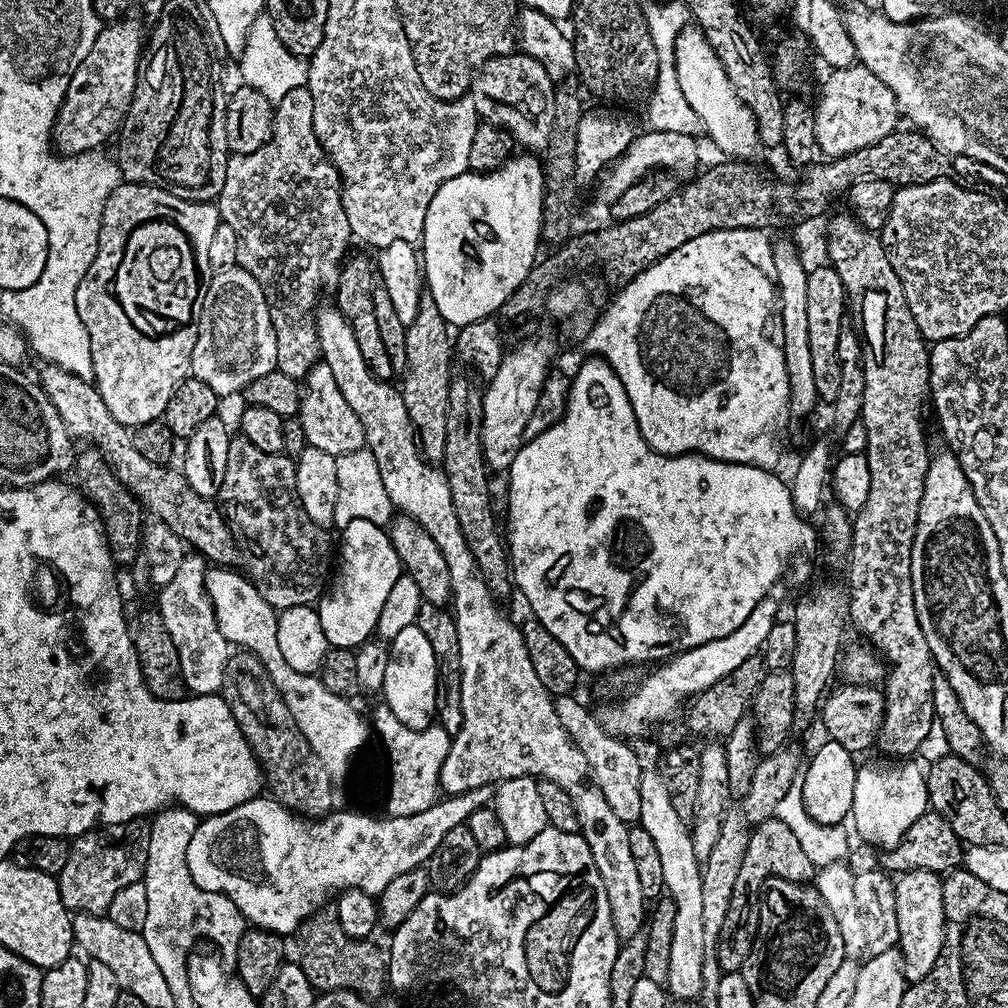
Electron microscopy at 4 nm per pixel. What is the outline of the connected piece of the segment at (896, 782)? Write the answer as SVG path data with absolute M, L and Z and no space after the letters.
M884 762L888 764L863 764L856 769L854 802L850 820L856 823L854 832L868 844L877 844L880 850L889 850L906 834L910 826L929 811L928 781L919 763Z

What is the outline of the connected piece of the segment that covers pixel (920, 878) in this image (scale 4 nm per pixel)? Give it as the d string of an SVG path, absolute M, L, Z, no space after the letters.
M913 868L895 877L896 917L898 918L898 951L908 982L924 980L938 962L944 945L943 879L930 870Z

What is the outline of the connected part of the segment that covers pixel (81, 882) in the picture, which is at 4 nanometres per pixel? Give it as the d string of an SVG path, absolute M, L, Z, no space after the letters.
M129 822L126 824L110 824L100 826L91 832L83 832L71 841L66 858L66 866L62 866L59 874L62 902L69 910L82 912L107 913L110 902L114 902L114 894L118 890L130 886L144 878L144 858L148 850L149 825L144 822Z

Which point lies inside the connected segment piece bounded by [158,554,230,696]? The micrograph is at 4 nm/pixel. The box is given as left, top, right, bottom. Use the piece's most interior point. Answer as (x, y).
(185, 606)

